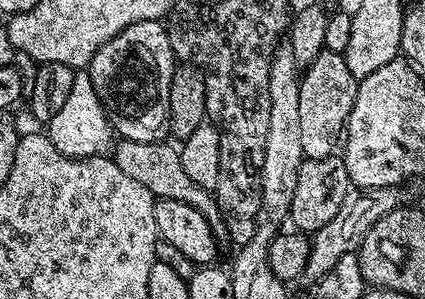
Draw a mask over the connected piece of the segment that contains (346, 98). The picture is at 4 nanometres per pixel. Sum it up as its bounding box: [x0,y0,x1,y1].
[298,50,358,160]

